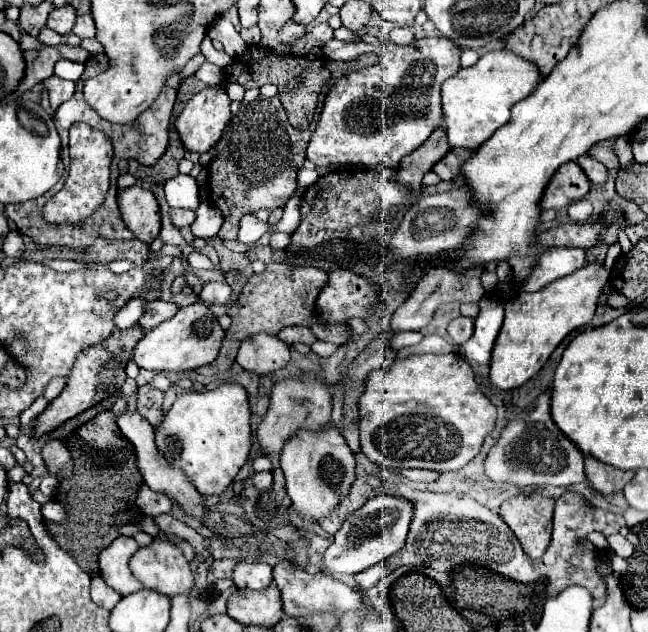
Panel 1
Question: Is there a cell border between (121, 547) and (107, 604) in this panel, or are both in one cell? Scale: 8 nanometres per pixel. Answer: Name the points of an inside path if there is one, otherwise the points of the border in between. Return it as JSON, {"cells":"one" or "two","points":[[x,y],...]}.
{"cells":"two","points":[[99,575],[110,588],[116,590],[123,597]]}

